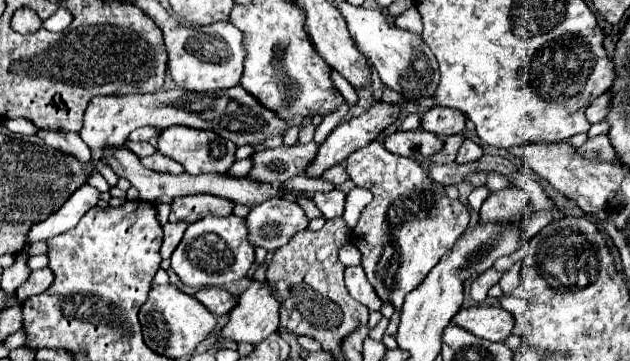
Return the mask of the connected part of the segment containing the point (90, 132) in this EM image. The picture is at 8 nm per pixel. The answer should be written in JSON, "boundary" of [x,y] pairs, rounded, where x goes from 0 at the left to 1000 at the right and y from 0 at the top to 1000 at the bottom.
{"boundary":[[[370,238],[344,255],[303,255],[290,244],[252,249],[243,260],[198,260],[198,266],[151,266],[132,321],[132,355],[125,377],[132,393],[151,421],[170,404],[195,404],[205,366],[224,349],[246,349],[252,360],[278,343],[249,343],[249,338],[287,338],[300,355],[338,360],[341,371],[367,388],[373,404],[408,404],[427,382],[449,377],[449,338],[430,316],[430,305],[417,305],[398,260],[392,260],[383,238]]]}

